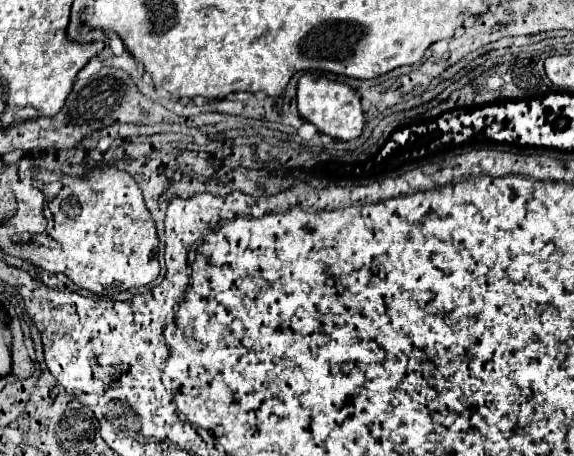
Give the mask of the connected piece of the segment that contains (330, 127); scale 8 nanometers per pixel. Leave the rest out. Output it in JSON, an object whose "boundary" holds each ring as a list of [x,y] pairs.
{"boundary":[[[306,72],[298,80],[298,112],[304,120],[312,122],[322,134],[328,134],[344,142],[358,138],[366,122],[362,106],[360,106],[360,96],[348,84],[330,80],[320,72]]]}

